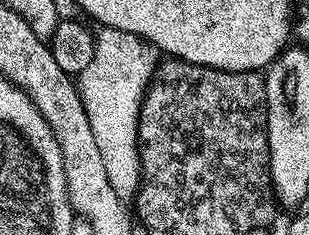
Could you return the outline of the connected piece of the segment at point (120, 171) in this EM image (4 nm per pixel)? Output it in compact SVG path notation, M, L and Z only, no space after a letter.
M101 27L95 35L91 62L87 64L87 69L79 72L76 80L87 121L91 121L91 133L95 133L95 145L99 145L99 153L103 153L107 181L111 181L117 196L126 201L136 196L137 186L141 184L141 162L137 157L137 118L158 62L159 52L152 43L140 39L135 33Z

